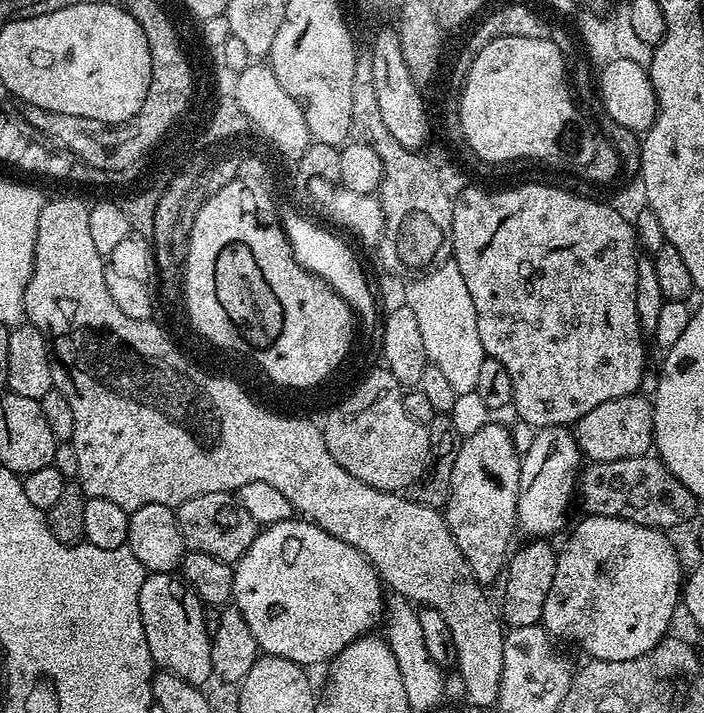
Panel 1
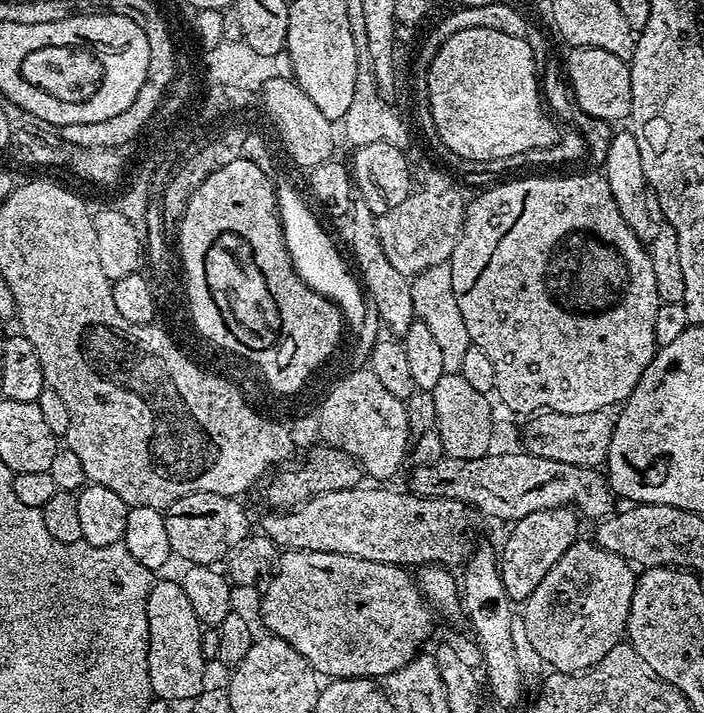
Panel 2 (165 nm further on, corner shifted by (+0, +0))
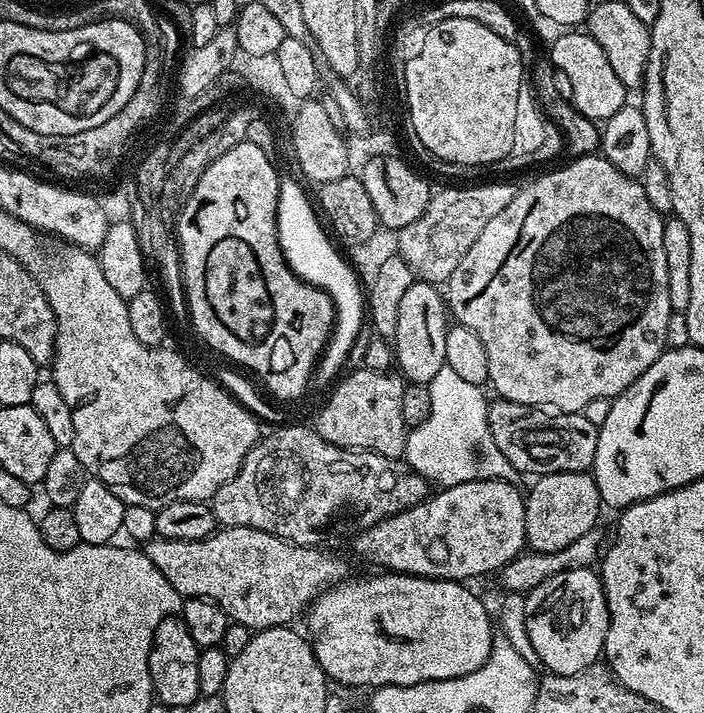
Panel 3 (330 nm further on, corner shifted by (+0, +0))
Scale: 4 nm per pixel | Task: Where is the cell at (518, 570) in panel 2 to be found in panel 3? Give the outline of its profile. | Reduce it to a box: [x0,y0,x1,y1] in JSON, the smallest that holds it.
[524,472,602,552]

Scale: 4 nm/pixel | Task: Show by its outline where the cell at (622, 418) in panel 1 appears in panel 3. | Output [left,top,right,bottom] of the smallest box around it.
[488,398,600,478]

